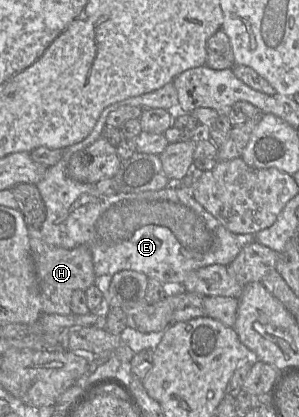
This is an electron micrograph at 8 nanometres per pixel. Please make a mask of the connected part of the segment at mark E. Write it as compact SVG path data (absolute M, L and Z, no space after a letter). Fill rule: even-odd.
M169 82L153 92L118 101L102 111L92 132L85 139L61 149L62 158L60 161L49 167L45 176L35 184L46 208L46 219L39 229L46 243L64 249L73 249L81 245L88 247L92 253L96 277L113 276L123 270L132 270L158 280L170 290L172 286L182 286L187 274L193 270L210 265L227 267L246 245L255 242L254 234L235 234L228 231L194 199L192 192L184 191L176 185L169 185L165 189L157 191L117 193L107 196L100 193L95 184L81 183L68 176L67 168L72 156L94 143L101 136L107 125L107 117L111 112L127 105L179 112L178 104L178 94L173 82Z

